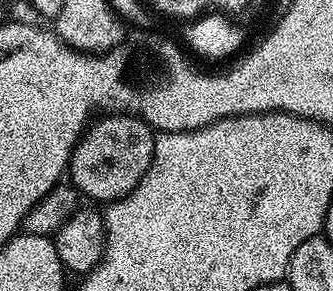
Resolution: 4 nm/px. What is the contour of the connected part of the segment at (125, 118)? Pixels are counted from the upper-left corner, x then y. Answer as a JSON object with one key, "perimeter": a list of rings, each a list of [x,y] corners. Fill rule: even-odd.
{"perimeter":[[[105,113],[94,118],[86,126],[85,133],[73,150],[69,159],[67,175],[72,186],[76,187],[86,200],[108,205],[115,199],[121,199],[147,173],[153,160],[153,140],[155,132],[144,118],[128,113]]]}

